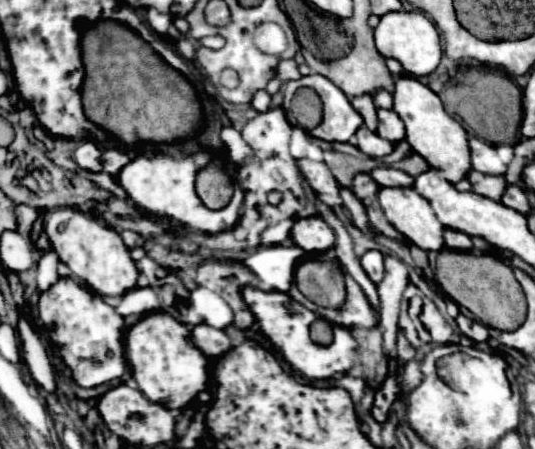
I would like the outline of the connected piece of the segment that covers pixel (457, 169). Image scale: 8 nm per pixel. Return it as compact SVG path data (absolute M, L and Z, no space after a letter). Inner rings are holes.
M400 78L394 90L394 112L402 118L406 126L406 140L416 154L420 154L432 168L440 170L448 182L456 184L468 176L470 150L468 150L468 132L446 114L440 98L416 78Z

